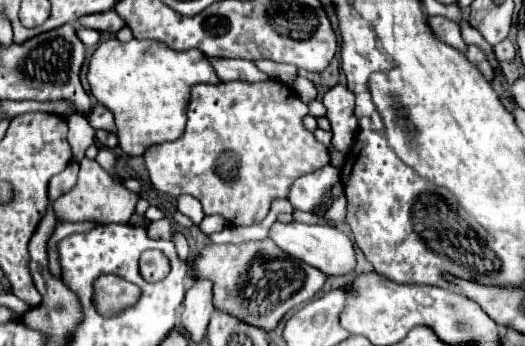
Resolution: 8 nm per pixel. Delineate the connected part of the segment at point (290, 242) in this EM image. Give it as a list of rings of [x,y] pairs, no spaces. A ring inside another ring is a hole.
[[[275,222],[269,230],[269,238],[285,252],[291,254],[293,258],[299,258],[301,262],[325,272],[325,274],[347,274],[355,268],[355,250],[349,240],[339,228],[333,226],[323,226],[323,224],[299,224],[299,222]]]

